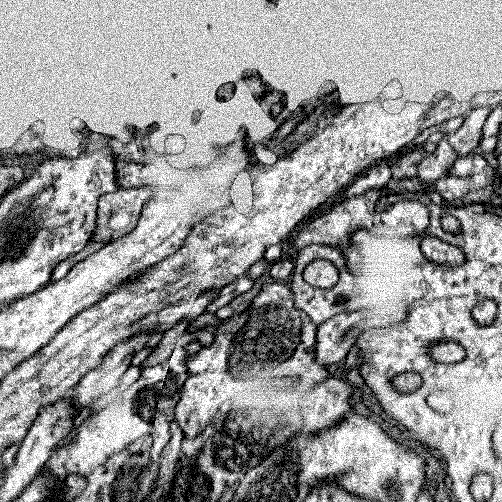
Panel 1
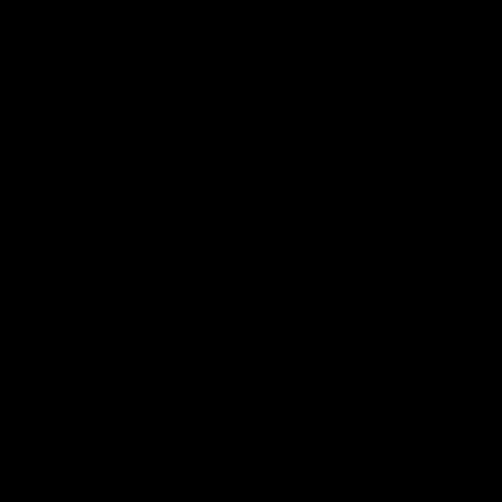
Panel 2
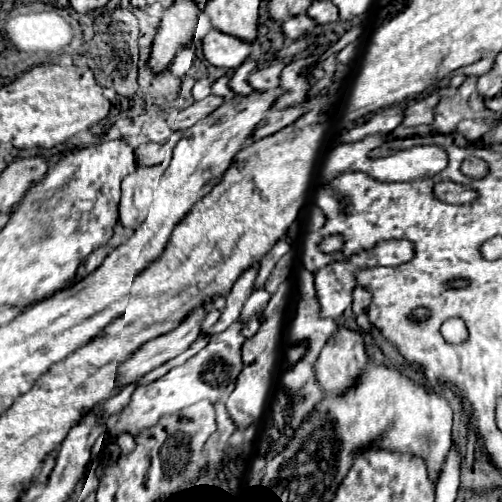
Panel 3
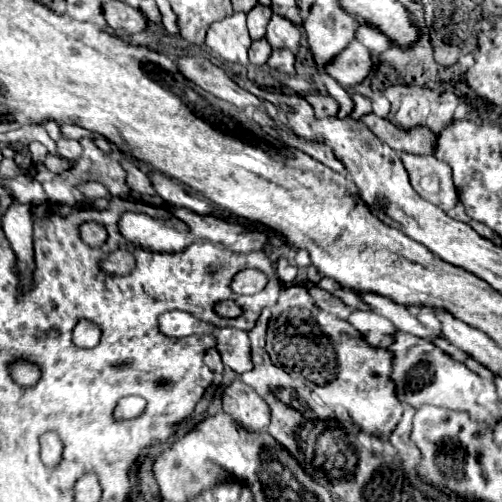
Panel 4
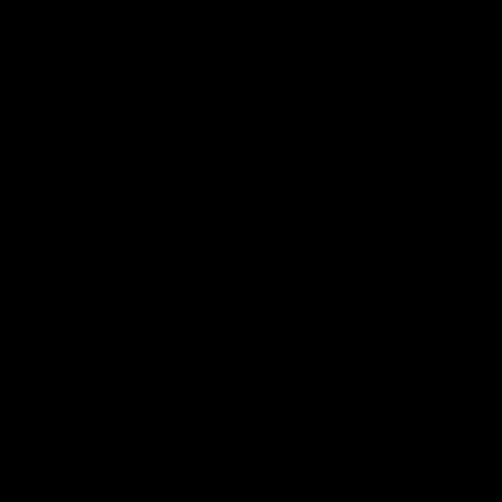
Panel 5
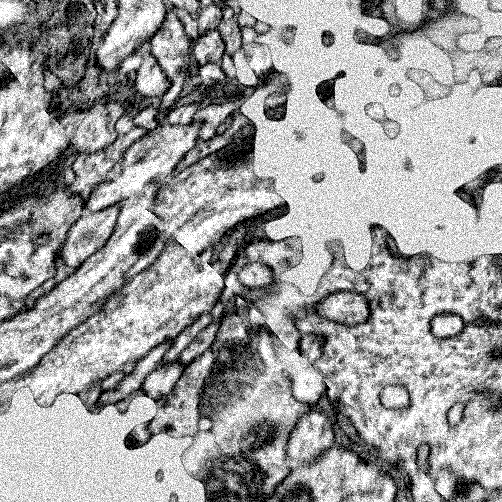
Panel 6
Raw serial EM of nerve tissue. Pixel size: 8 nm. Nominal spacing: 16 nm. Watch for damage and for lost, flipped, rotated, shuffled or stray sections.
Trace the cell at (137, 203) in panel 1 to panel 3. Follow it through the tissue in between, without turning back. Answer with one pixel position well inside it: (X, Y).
(140, 194)

